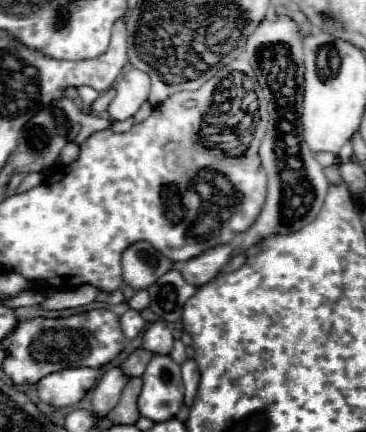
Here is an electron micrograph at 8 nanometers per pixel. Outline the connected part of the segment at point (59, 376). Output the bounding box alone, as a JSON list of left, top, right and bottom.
[37,368,99,408]

